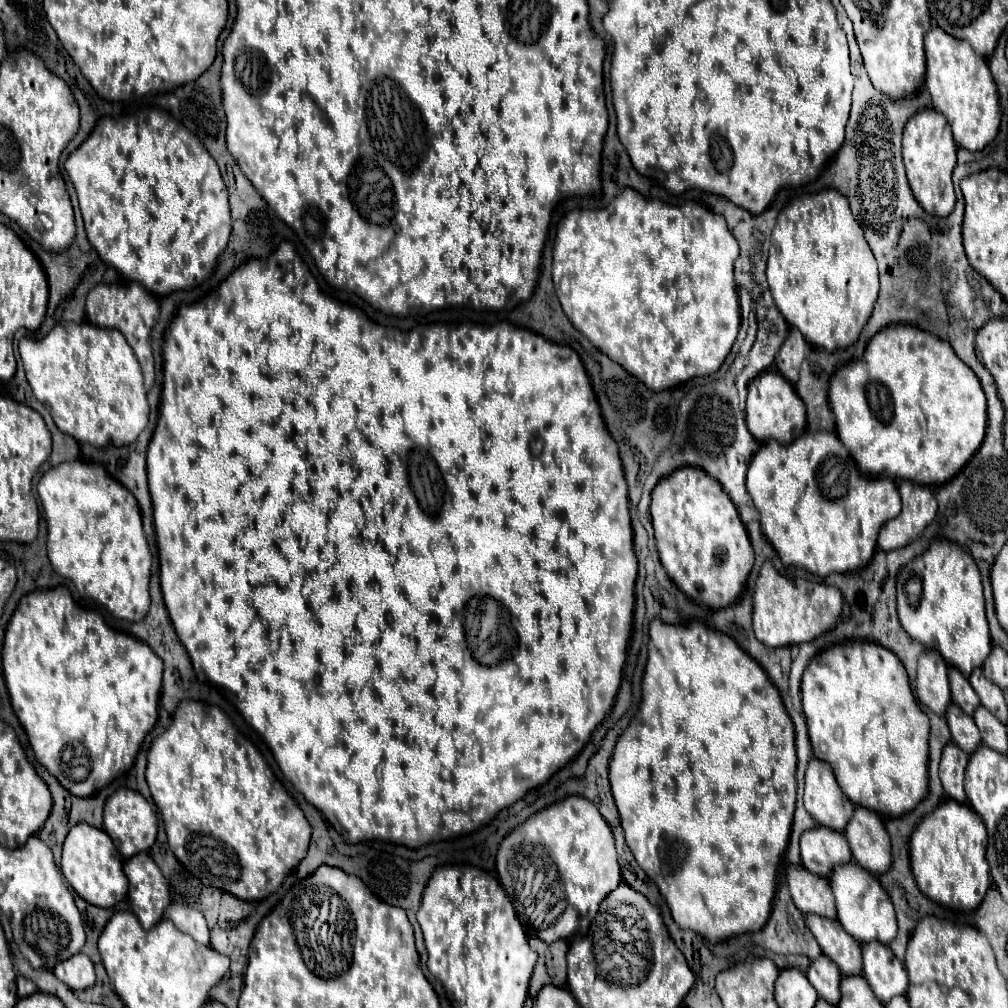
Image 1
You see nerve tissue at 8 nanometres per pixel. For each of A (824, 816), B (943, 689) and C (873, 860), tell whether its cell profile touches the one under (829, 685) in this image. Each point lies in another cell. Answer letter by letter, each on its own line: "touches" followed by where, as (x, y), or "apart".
A: touches (835, 779)
B: touches (918, 702)
C: touches (871, 810)

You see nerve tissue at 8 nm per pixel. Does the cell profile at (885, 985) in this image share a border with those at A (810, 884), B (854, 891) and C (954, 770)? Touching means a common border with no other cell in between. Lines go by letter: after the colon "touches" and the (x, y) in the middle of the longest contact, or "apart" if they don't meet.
A: apart
B: touches (875, 941)
C: apart

